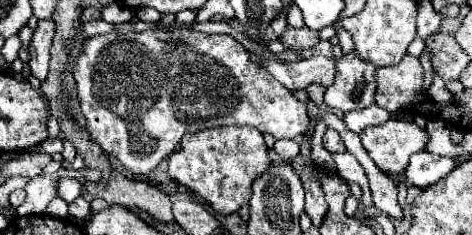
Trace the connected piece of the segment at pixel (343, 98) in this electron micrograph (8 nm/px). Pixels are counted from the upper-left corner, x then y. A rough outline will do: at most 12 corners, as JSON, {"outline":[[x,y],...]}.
{"outline":[[358,51],[334,59],[328,107],[366,109],[376,101],[376,65]]}

